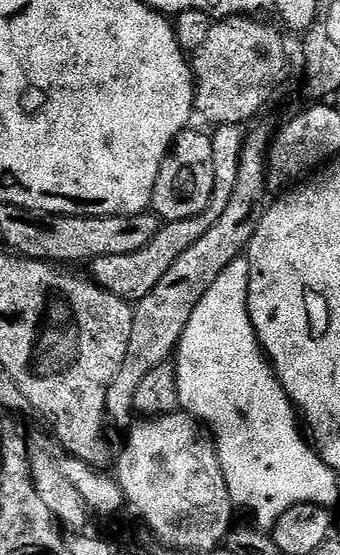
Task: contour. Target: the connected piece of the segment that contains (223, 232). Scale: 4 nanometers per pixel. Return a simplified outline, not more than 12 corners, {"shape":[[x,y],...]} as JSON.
{"shape":[[247,133],[221,219],[135,303],[106,396],[133,417],[142,376],[173,357],[198,300],[256,230],[271,133]]}

